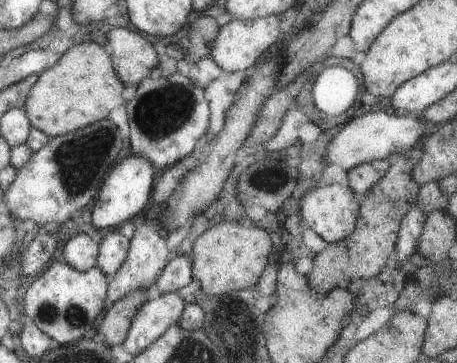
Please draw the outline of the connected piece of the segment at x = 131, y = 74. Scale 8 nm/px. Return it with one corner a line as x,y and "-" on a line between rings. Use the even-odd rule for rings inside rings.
111,27
105,35
104,46
109,52
113,70
124,86
137,87
157,65
158,56
151,43
125,27

